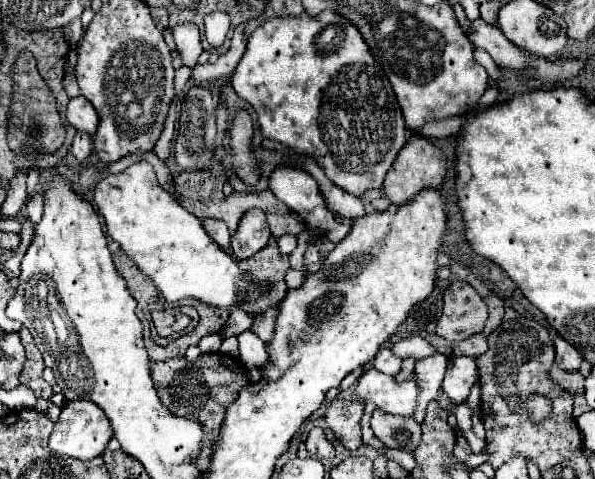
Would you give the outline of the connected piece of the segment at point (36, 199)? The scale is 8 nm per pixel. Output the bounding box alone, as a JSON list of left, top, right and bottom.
[26,193,42,225]

